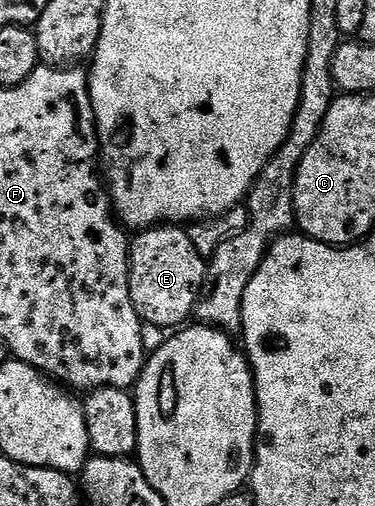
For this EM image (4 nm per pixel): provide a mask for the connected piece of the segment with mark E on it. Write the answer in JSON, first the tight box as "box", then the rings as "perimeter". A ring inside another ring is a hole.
{"box":[129,226,207,330],"perimeter":[[[156,226],[140,231],[129,248],[131,257],[131,297],[140,321],[155,328],[175,330],[192,319],[203,279],[207,277],[207,260],[199,257],[188,229],[183,226]]]}

